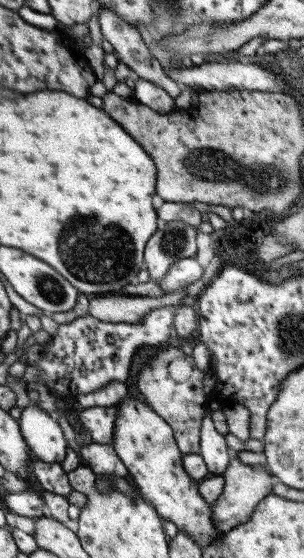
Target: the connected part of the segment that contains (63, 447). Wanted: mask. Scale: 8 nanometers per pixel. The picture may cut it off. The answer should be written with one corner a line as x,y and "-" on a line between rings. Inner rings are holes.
29,404
21,410
17,422
31,454
37,460
45,464
63,464
67,458
67,444
55,416
49,416
35,408
35,404

